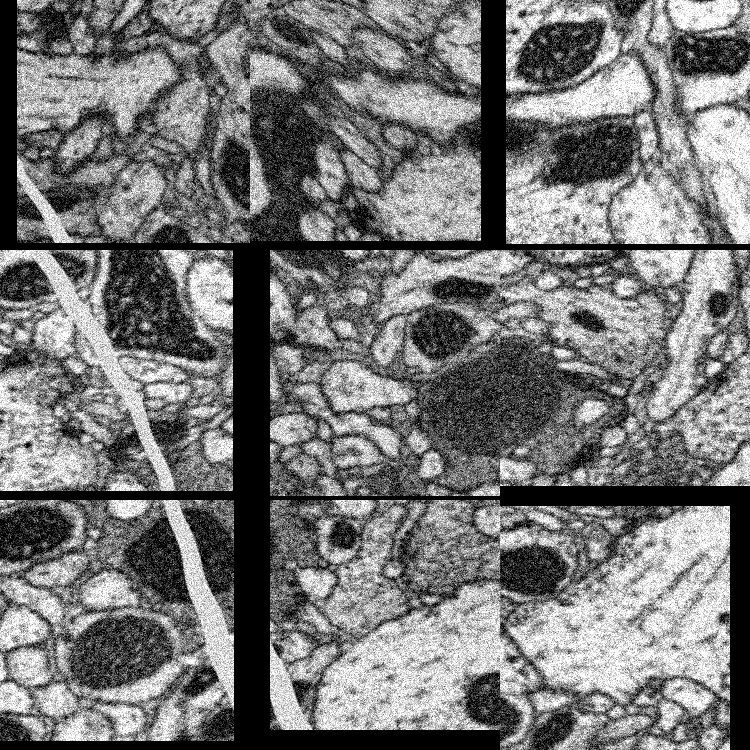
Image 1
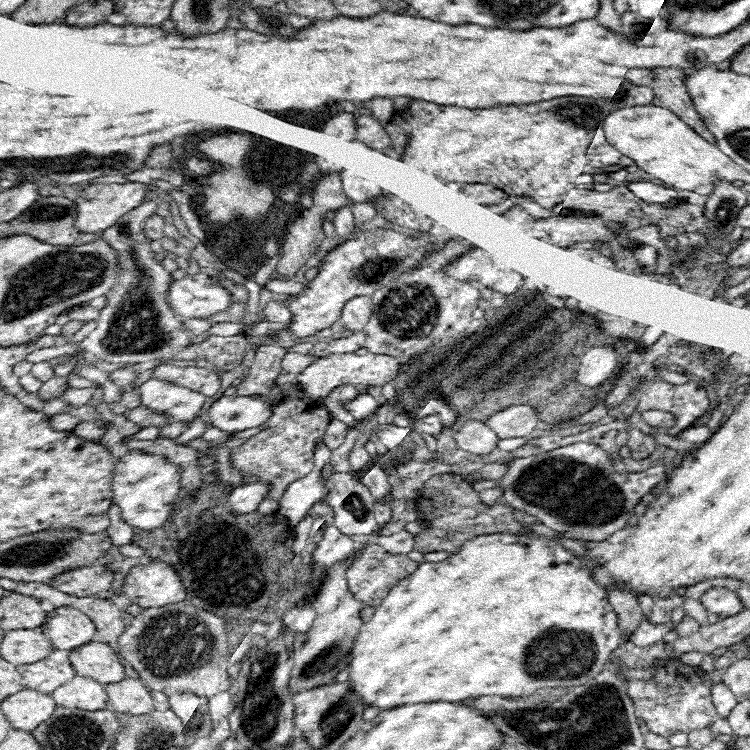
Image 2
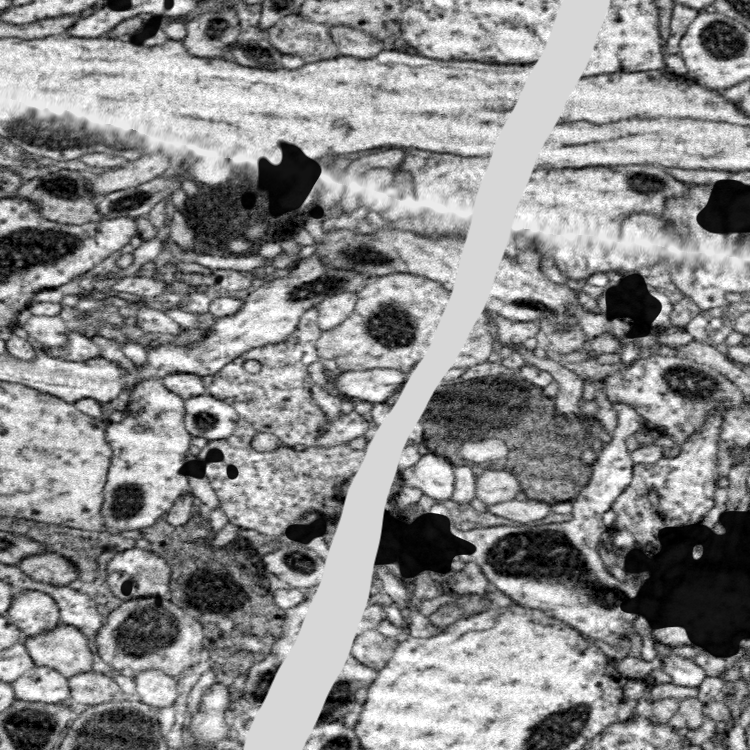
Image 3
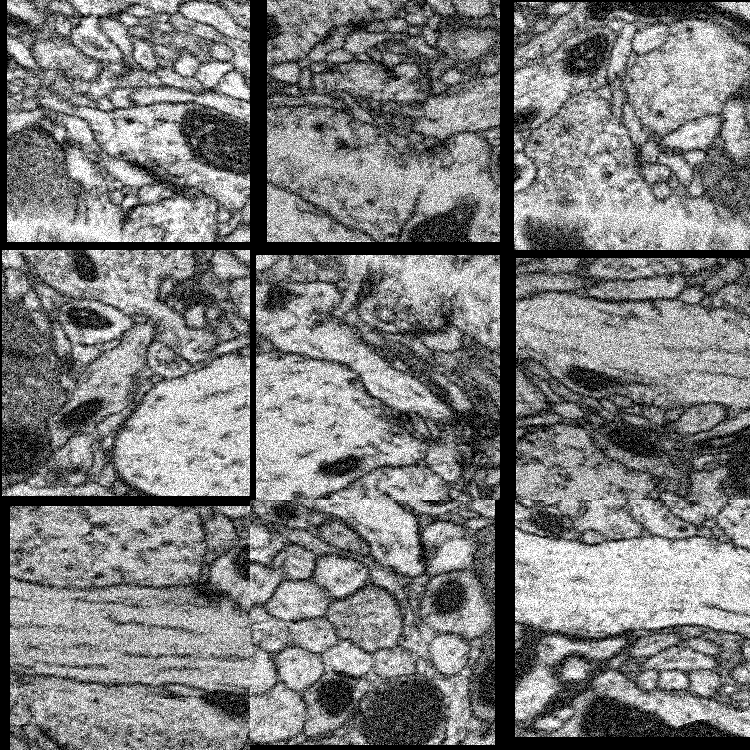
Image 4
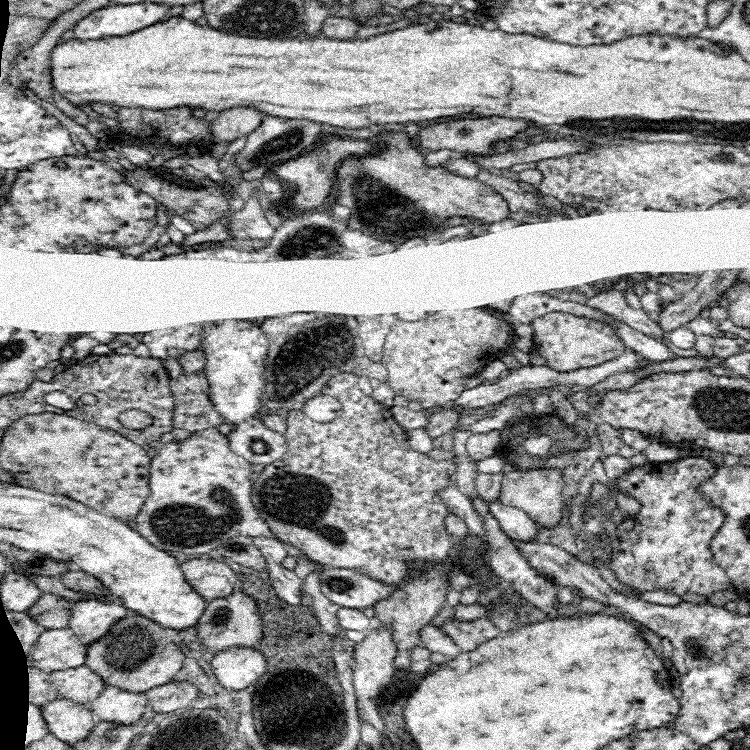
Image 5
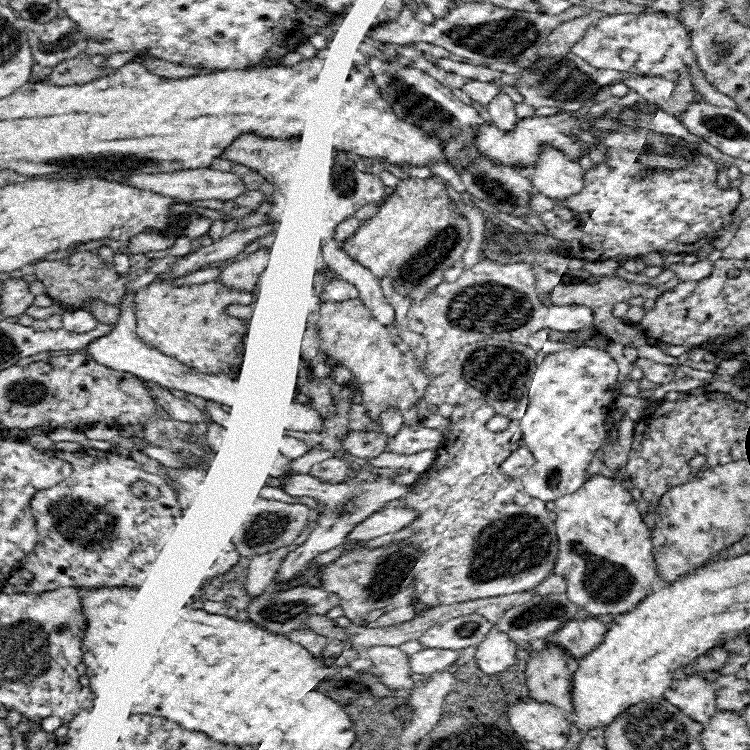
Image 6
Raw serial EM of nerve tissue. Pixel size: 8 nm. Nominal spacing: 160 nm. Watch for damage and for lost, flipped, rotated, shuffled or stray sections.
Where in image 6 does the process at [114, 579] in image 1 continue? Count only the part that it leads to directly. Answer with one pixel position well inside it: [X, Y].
[578, 637]

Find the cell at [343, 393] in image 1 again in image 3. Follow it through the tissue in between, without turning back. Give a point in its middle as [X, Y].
[375, 384]

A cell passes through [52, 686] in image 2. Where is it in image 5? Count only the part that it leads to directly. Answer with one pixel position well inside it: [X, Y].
[80, 684]

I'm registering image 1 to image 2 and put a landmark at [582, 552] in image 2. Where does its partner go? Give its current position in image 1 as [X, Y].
[524, 618]

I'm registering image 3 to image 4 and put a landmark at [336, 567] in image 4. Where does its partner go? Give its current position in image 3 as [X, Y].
[24, 595]

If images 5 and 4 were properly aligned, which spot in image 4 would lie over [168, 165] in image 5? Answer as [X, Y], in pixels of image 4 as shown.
[653, 440]

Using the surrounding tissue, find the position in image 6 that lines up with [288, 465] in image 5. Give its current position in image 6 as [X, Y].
[518, 504]

